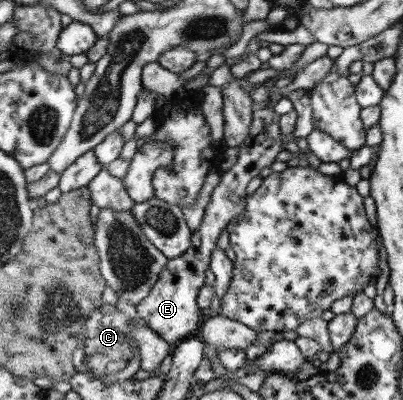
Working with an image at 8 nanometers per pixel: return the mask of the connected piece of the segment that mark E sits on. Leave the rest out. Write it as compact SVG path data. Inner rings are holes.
M256 106L251 132L240 146L237 162L223 173L221 183L212 193L203 223L191 238L191 247L182 256L169 259L152 292L137 305L139 315L147 320L150 328L172 345L186 340L200 326L198 299L201 288L206 284L206 270L210 268L214 249L218 247L220 234L227 229L234 218L244 214L250 198L246 194L248 184L256 176L260 177L260 172L264 168L272 166L278 154L282 152L284 134L281 131L280 121L281 116L276 114L272 107Z

